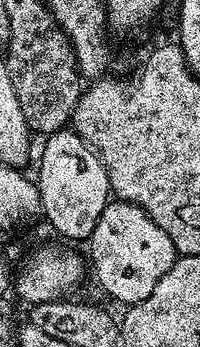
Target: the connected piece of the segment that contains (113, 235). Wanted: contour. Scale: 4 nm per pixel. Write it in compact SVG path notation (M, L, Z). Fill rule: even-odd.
M111 200L107 202L96 228L92 228L88 239L90 260L88 266L94 269L94 278L102 285L102 290L110 298L121 304L133 304L152 296L160 276L172 268L176 251L168 232L153 222L142 209L131 202Z

